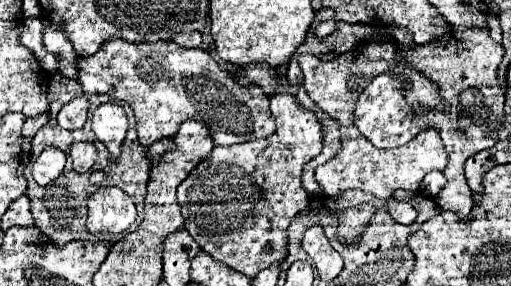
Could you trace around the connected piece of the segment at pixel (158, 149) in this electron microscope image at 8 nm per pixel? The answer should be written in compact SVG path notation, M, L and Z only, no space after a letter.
M164 138L164 140L158 140L158 142L154 142L152 146L150 146L150 160L152 160L152 164L158 164L158 158L162 158L162 154L166 152L166 150L172 150L174 146L172 146L172 140L168 138Z

